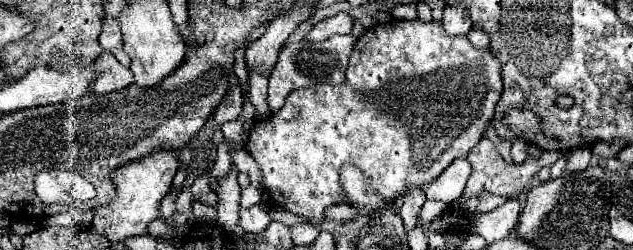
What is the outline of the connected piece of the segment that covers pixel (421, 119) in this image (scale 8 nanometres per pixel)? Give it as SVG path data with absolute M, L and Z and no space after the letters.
M391 20L391 22L375 24L375 26L367 28L365 34L357 40L357 44L353 48L353 54L351 54L351 60L349 60L349 66L347 66L345 74L347 74L347 78L339 86L319 84L319 86L313 86L313 88L301 88L301 90L289 92L289 96L285 98L285 104L283 104L281 110L277 110L271 116L255 122L255 126L251 128L251 134L249 134L249 142L247 142L247 150L257 160L259 168L263 170L263 186L265 186L265 192L269 192L269 196L271 196L269 208L287 210L287 212L293 212L297 216L305 216L315 226L323 222L325 208L329 208L331 204L345 202L343 188L339 184L339 168L345 162L351 162L359 170L363 170L371 178L371 184L377 192L381 192L385 198L395 200L397 196L403 196L413 186L425 186L425 184L433 182L455 158L465 158L469 154L469 150L485 136L485 130L487 130L487 126L491 124L491 118L493 118L493 108L495 108L497 100L501 98L501 92L503 92L501 64L497 64L497 58L493 56L491 48L485 48L485 50L483 48L473 48L473 44L469 44L467 36L449 36L441 28L439 22Z

